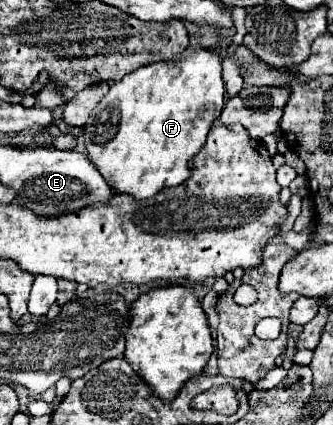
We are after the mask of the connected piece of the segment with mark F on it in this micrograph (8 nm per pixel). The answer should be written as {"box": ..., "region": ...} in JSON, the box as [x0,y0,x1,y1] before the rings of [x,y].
{"box":[87,45,225,199],"region":[[[189,45],[179,59],[171,63],[151,63],[117,81],[101,103],[93,109],[87,125],[87,153],[109,185],[135,199],[149,199],[163,187],[173,187],[189,177],[189,161],[203,147],[209,127],[219,119],[225,101],[225,83],[221,77],[221,57],[201,45]]]}

